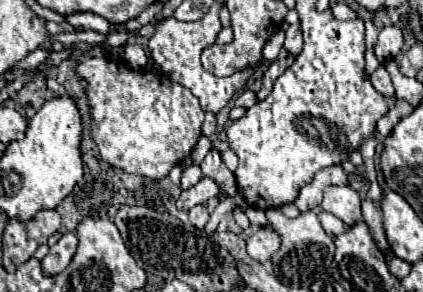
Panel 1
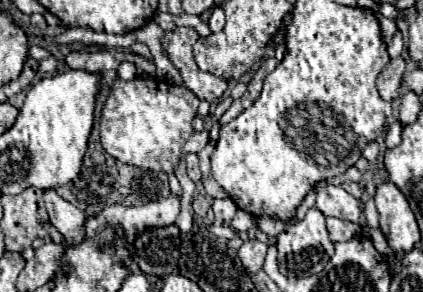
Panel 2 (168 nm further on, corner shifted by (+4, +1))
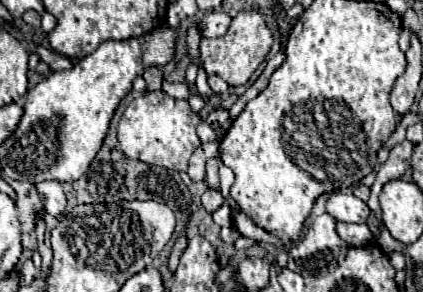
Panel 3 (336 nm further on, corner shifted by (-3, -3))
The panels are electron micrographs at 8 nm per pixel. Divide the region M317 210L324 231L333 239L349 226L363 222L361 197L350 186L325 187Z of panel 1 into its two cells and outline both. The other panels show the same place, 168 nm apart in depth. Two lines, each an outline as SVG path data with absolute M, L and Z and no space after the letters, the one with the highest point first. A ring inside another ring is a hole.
M328 186L317 206L318 212L327 211L344 222L347 227L363 222L361 197L350 186Z
M327 211L318 212L319 219L324 231L328 236L335 239L336 236L342 235L347 230L347 225L344 224L341 219L332 215L332 213L327 213Z

